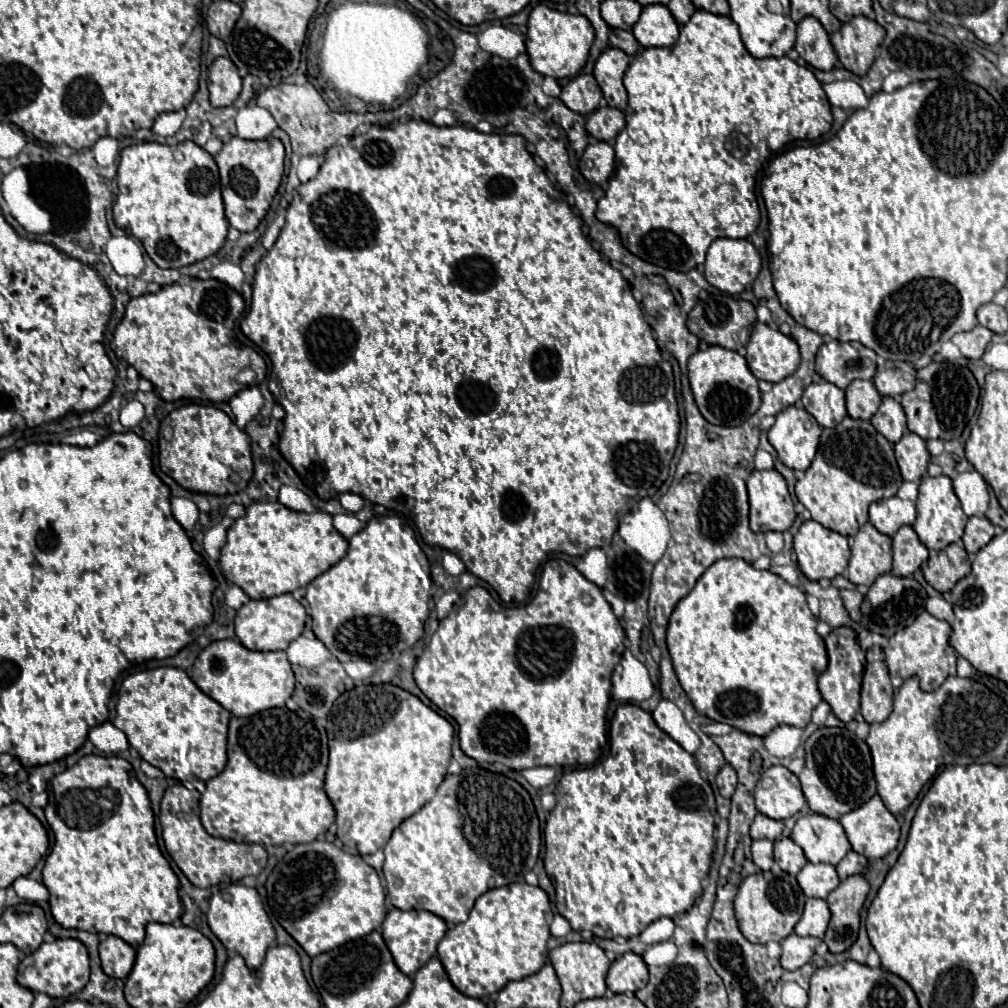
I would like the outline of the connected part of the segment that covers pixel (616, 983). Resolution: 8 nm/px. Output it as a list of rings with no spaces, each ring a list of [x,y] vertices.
[[[627,952],[619,956],[607,972],[607,988],[615,994],[637,992],[647,984],[647,966],[641,956]]]

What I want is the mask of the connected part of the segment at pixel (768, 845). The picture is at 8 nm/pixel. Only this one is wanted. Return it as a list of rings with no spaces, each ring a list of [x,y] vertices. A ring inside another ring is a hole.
[[[755,840],[751,844],[753,864],[759,870],[771,870],[773,866],[773,842],[771,840]]]

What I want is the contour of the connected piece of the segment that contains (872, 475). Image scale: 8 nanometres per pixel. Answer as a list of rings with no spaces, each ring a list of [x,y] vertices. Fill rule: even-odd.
[[[847,416],[835,428],[823,430],[821,444],[809,470],[795,484],[795,496],[811,512],[811,518],[823,524],[823,528],[843,536],[855,536],[855,532],[869,520],[869,504],[895,496],[899,486],[901,472],[891,442],[887,442],[871,422]]]

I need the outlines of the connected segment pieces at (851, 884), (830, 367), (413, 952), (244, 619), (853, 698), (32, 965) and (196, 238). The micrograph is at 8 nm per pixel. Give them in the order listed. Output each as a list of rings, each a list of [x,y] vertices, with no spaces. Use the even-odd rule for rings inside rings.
[[[849,876],[827,898],[831,922],[823,936],[829,952],[839,954],[851,948],[859,932],[859,912],[867,898],[869,884],[863,876]]]
[[[825,342],[815,356],[815,372],[845,390],[853,380],[871,380],[875,374],[875,352],[859,342]]]
[[[393,908],[383,922],[383,940],[389,948],[389,952],[393,954],[397,968],[403,974],[413,976],[435,954],[439,940],[445,936],[445,930],[447,930],[447,924],[431,912],[425,912],[425,910],[403,912],[403,910]]]
[[[291,594],[273,596],[267,600],[249,600],[237,610],[235,636],[249,650],[287,650],[289,642],[293,642],[303,632],[305,618],[305,608]]]
[[[837,628],[825,638],[827,646],[827,656],[829,664],[825,672],[819,674],[819,692],[823,700],[831,706],[833,714],[841,722],[851,722],[855,714],[859,712],[859,692],[861,692],[861,676],[863,676],[863,666],[865,666],[865,654],[861,646],[857,644],[855,632],[849,628]]]
[[[53,940],[43,942],[33,954],[25,956],[17,970],[17,982],[31,990],[41,992],[51,998],[67,998],[75,992],[79,992],[89,980],[89,956],[87,948],[79,940]]]
[[[191,140],[176,145],[157,144],[157,142],[143,142],[135,146],[127,146],[121,152],[121,162],[117,168],[117,186],[119,194],[113,204],[113,220],[117,228],[129,230],[135,236],[149,258],[159,268],[183,268],[193,262],[199,262],[211,254],[215,254],[225,238],[227,238],[227,218],[223,214],[223,200],[221,200],[221,186],[219,186],[219,172],[213,156],[205,152]]]

